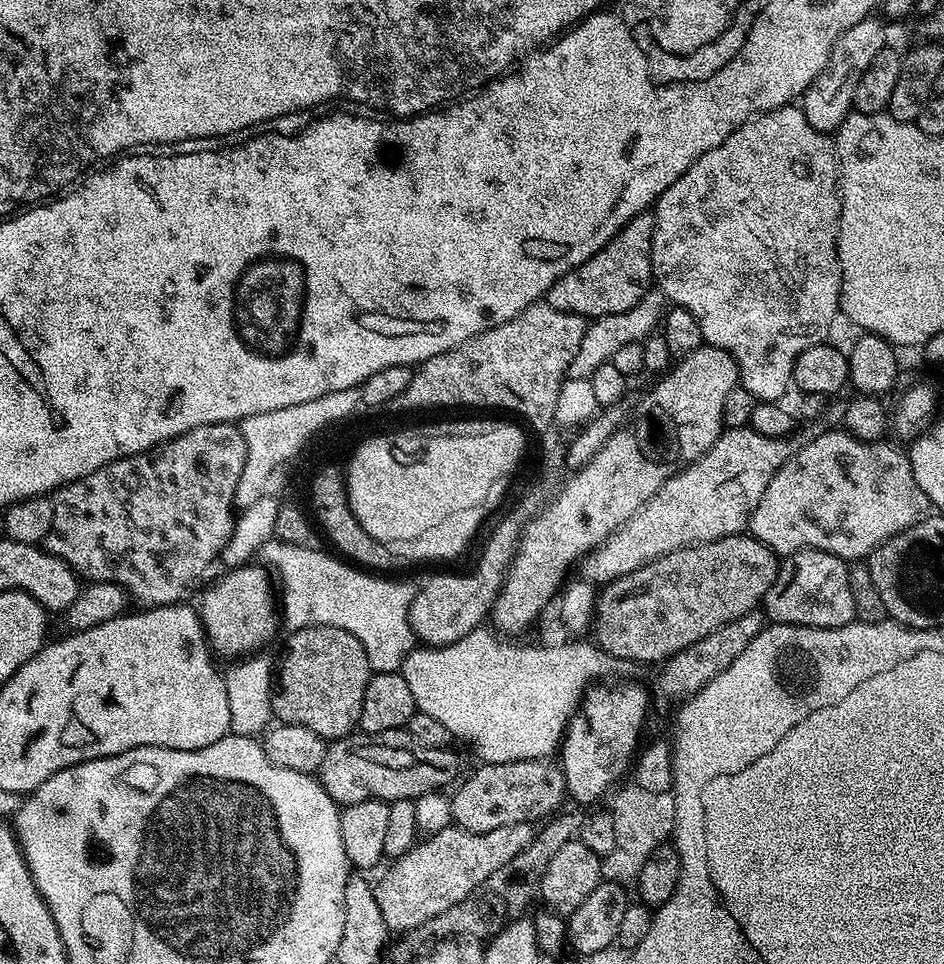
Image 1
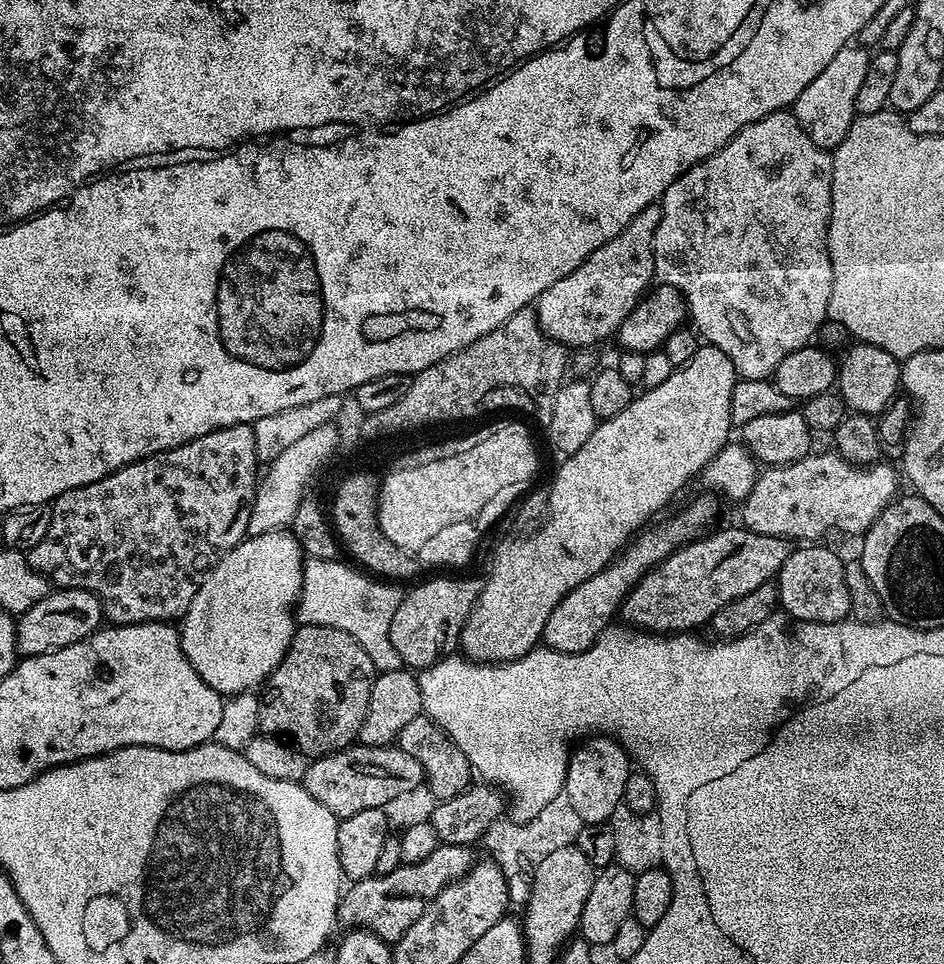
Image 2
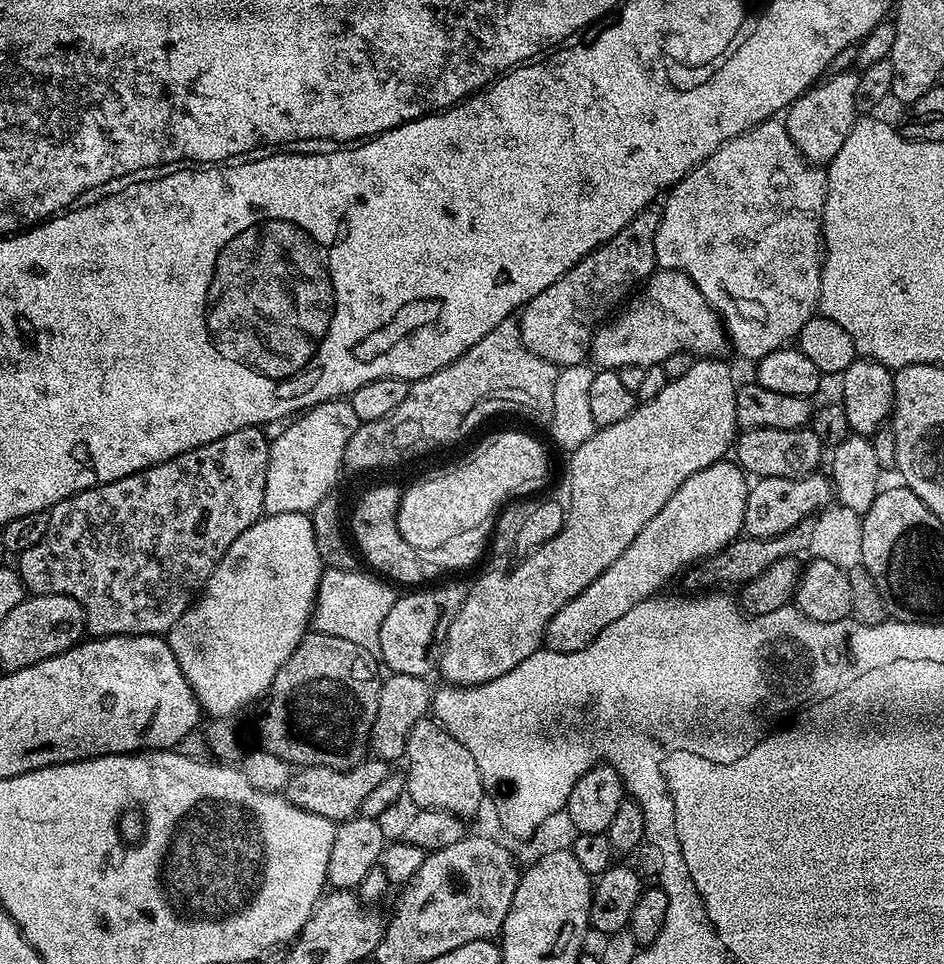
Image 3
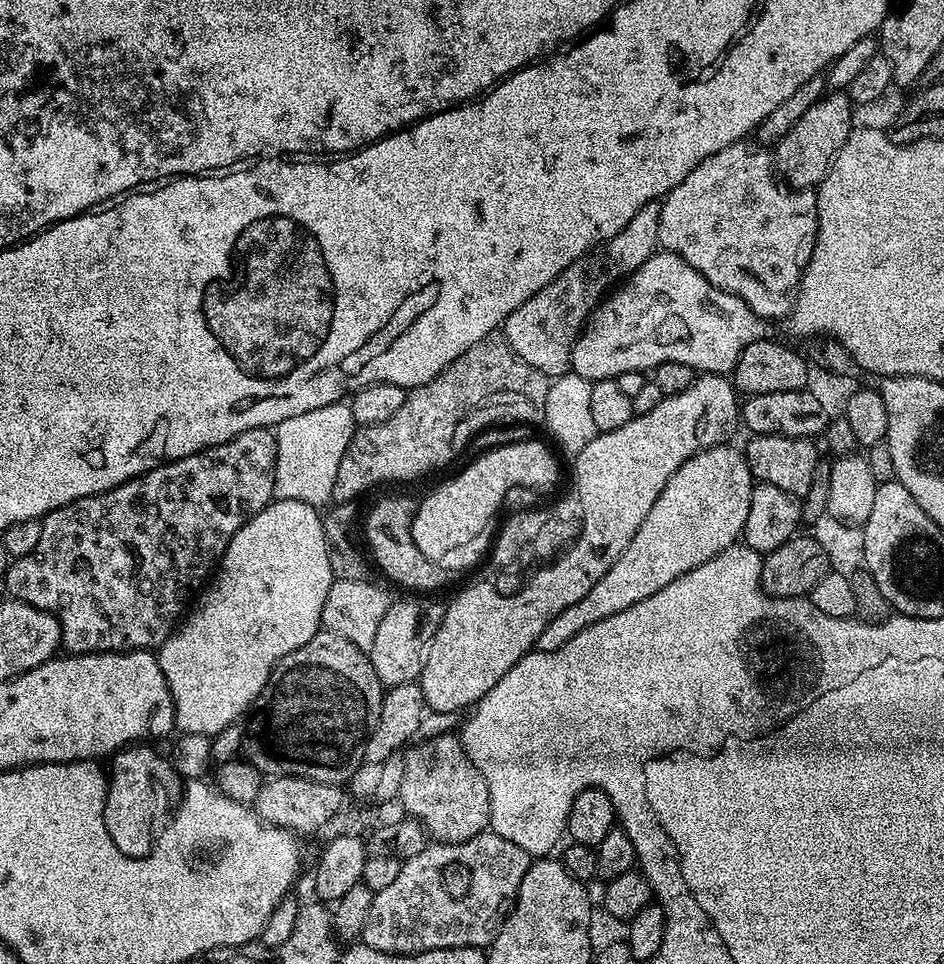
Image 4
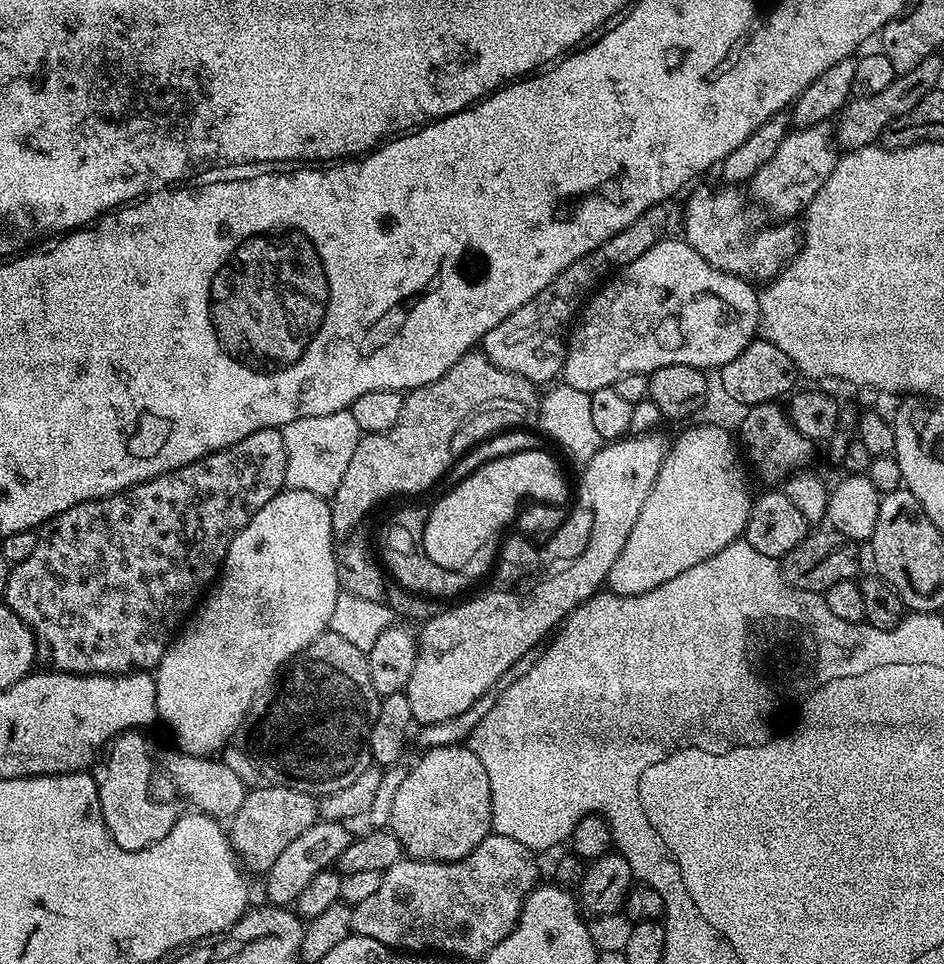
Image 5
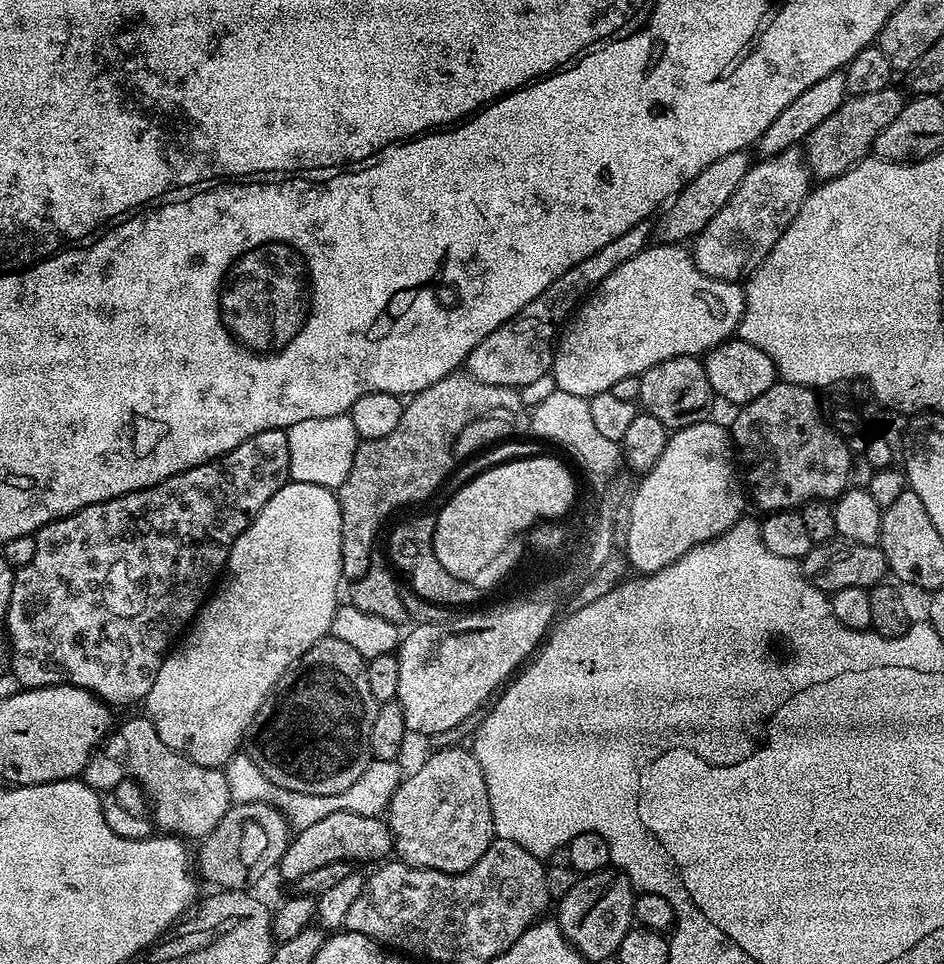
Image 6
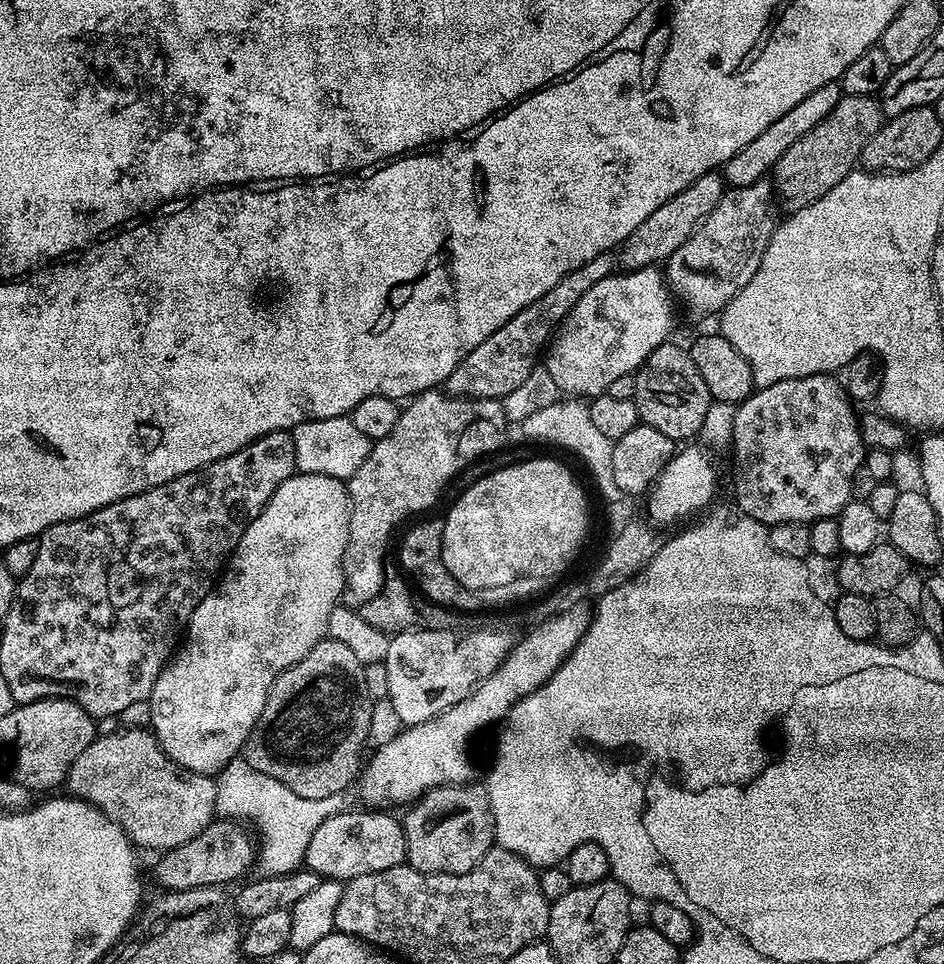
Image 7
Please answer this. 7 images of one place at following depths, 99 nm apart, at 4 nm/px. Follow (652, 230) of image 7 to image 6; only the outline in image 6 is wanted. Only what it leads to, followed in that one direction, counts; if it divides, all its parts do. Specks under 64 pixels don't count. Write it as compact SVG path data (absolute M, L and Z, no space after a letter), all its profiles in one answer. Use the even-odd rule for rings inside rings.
M747 151L735 152L718 158L718 162L710 162L710 166L706 166L706 170L702 170L702 174L698 174L698 178L688 183L680 191L680 195L659 213L660 221L655 221L654 224L655 235L665 244L677 245L695 238L708 225L710 218L714 218L714 214L718 214L718 210L722 210L722 206L730 202L730 194L738 190L738 182L746 178L749 168L754 163L753 157L748 155Z

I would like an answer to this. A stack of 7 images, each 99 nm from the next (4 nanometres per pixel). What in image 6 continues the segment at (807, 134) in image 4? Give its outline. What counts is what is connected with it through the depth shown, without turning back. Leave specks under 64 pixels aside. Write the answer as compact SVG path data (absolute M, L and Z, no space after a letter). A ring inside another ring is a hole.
M799 147L787 148L776 156L766 156L753 163L746 178L738 182L738 190L730 194L730 202L695 236L690 253L698 270L712 279L733 282L751 276L763 266L786 226L794 222L794 214L802 210L802 202L806 202L813 184L814 177Z

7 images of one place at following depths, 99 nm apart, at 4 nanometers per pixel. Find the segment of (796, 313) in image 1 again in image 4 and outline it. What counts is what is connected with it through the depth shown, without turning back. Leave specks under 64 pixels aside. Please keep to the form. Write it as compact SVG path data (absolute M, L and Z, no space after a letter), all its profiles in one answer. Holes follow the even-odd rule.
M741 142L710 154L662 201L659 247L673 252L694 267L714 286L736 295L756 316L765 321L789 315L794 293L800 287L806 266L814 254L818 234L816 192L810 188L793 188L778 178L774 156L759 142Z

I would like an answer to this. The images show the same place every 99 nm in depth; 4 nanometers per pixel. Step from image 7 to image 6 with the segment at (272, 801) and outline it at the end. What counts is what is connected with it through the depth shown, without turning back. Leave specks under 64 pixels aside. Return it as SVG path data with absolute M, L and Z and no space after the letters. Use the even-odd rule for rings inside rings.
M242 750L237 751L235 756L228 759L222 771L226 778L226 786L230 786L230 794L235 803L266 802L272 804L280 809L281 814L293 829L299 830L306 826L314 826L314 822L339 812L380 816L387 809L396 792L396 787L401 782L402 771L400 772L398 765L396 760L372 760L366 766L366 770L358 774L358 782L354 782L354 786L346 786L342 794L302 794L280 788L274 782L270 782L270 778L266 778L266 774L262 774L262 770L258 770L258 766L254 766L252 759Z

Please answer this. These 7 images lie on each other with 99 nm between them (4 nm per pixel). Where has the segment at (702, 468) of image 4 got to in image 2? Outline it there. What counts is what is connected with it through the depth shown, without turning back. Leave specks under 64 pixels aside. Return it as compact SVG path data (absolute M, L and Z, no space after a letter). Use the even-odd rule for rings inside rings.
M708 494L708 497L694 500L665 524L650 532L643 531L611 564L606 565L598 574L594 574L594 578L586 578L582 586L574 586L574 590L570 590L566 598L562 598L558 606L554 606L554 614L546 618L543 643L554 651L574 653L586 651L604 632L604 629L617 619L620 605L624 603L628 591L650 569L656 568L670 553L675 552L677 548L683 548L686 544L691 544L693 540L713 527L711 524L716 516L715 499L717 500L715 495Z

